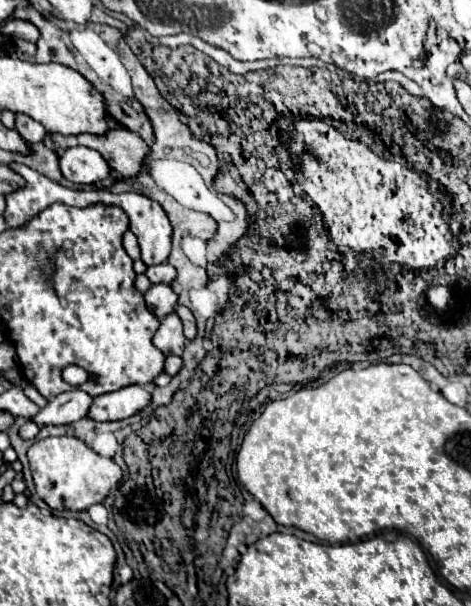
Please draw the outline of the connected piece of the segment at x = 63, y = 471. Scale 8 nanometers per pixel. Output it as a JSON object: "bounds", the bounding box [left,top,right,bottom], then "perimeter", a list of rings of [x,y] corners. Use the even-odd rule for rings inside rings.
{"bounds":[29,437,123,511],"perimeter":[[[47,437],[35,441],[29,451],[29,467],[35,481],[37,495],[57,511],[85,511],[89,505],[101,503],[109,491],[121,481],[123,473],[121,467],[113,459],[105,459],[91,451],[81,439],[77,437]]]}

